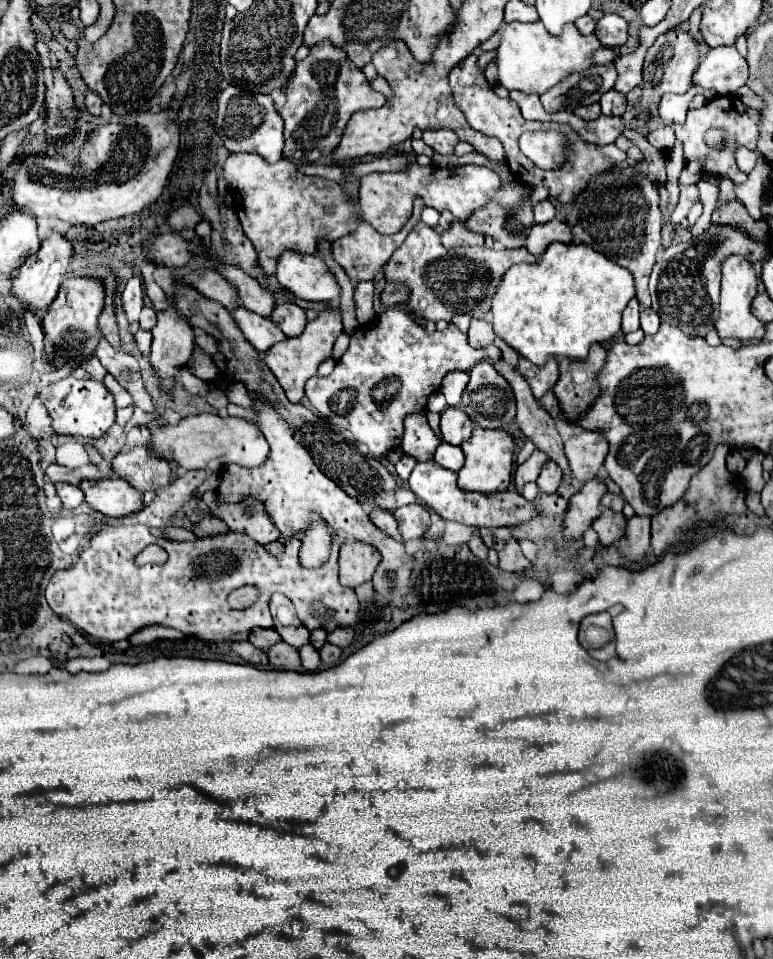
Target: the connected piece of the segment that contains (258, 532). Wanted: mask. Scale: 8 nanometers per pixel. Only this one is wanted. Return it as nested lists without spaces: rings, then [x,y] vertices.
[[[209,491],[203,495],[203,499],[211,513],[223,519],[231,531],[241,531],[261,545],[267,545],[281,537],[271,515],[265,509],[265,503],[255,497],[243,497],[239,503],[219,503],[217,493]]]

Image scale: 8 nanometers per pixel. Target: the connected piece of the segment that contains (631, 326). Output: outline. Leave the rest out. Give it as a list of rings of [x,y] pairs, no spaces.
[[[633,297],[623,311],[623,333],[639,329],[639,301]]]

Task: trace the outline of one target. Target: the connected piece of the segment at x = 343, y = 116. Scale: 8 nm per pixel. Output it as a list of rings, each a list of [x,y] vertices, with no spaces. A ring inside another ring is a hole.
[[[321,41],[311,47],[311,53],[297,63],[293,81],[285,87],[287,103],[279,111],[285,121],[285,149],[283,157],[295,163],[315,163],[325,159],[339,145],[345,123],[359,109],[383,107],[385,95],[373,91],[363,71],[357,69],[339,47],[331,41]]]

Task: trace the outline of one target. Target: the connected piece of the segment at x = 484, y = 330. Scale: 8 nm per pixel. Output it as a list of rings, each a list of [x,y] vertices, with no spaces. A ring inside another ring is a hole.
[[[471,319],[471,327],[467,331],[467,339],[471,347],[487,347],[493,343],[493,327],[485,319]]]

